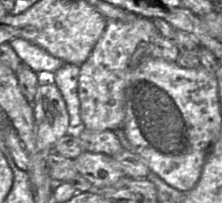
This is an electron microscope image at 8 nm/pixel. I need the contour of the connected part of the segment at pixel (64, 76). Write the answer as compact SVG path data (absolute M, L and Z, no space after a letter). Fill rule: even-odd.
M65 63L61 68L54 72L50 80L44 82L53 82L60 90L69 114L69 127L71 131L76 131L83 127L80 117L80 100L78 96L80 66Z

